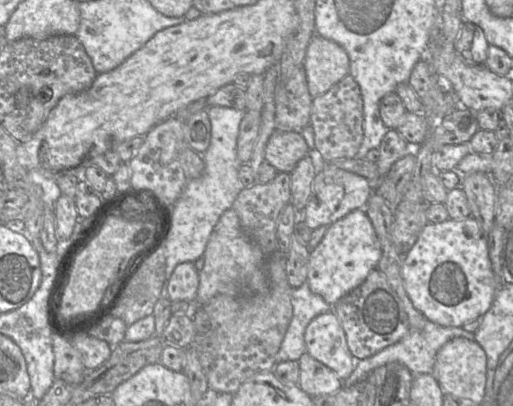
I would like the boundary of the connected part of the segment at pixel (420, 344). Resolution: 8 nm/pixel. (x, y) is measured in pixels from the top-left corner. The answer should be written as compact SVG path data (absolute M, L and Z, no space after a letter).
M426 320L425 326L422 329L409 328L405 336L398 342L385 347L370 357L358 359L357 357L353 356L352 362L354 369L350 377L343 381L344 385L349 386L359 381L365 380L372 370L391 362L400 362L404 364L409 368L414 376L420 374L431 374L433 372L435 358L438 350L447 341L456 337L464 337L469 340L473 340L474 333L468 332L467 330L465 331L462 329L462 327L445 327Z

